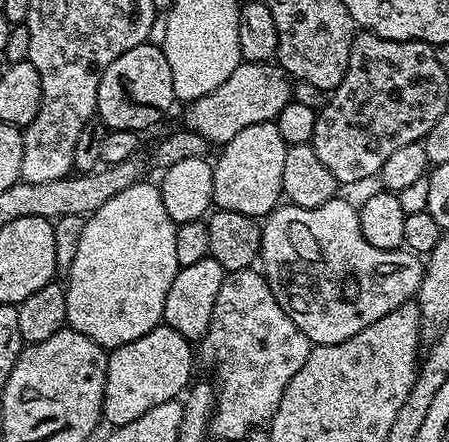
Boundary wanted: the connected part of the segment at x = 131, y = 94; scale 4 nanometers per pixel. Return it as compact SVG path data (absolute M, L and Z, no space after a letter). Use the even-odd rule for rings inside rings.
M146 43L131 47L115 59L101 73L96 116L111 129L142 131L157 125L165 112L175 105L171 67L167 67L164 48L160 44Z

